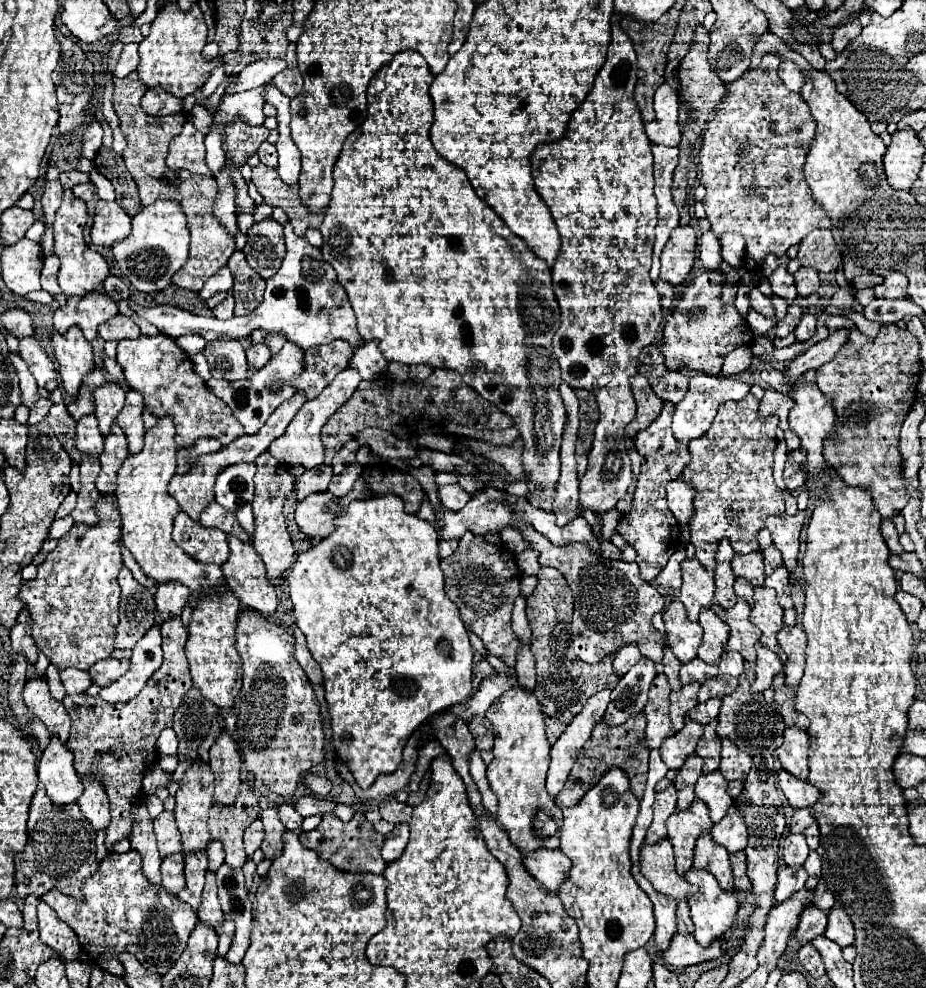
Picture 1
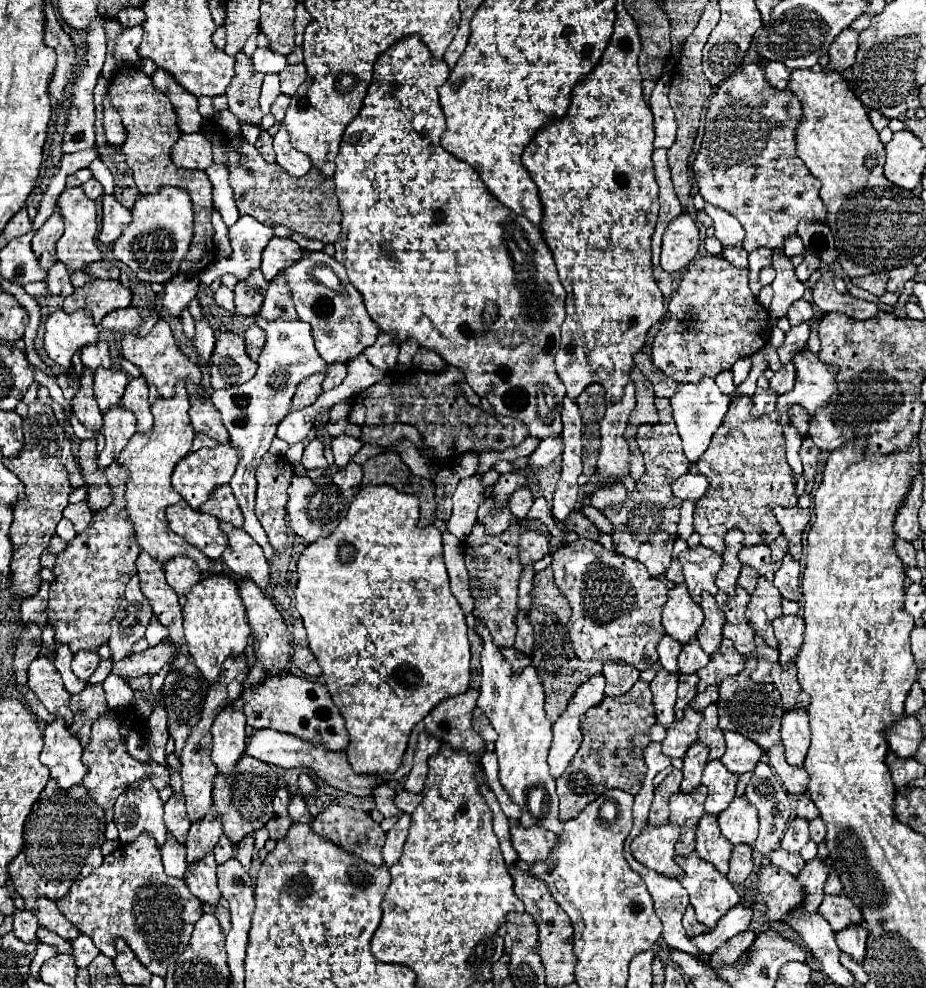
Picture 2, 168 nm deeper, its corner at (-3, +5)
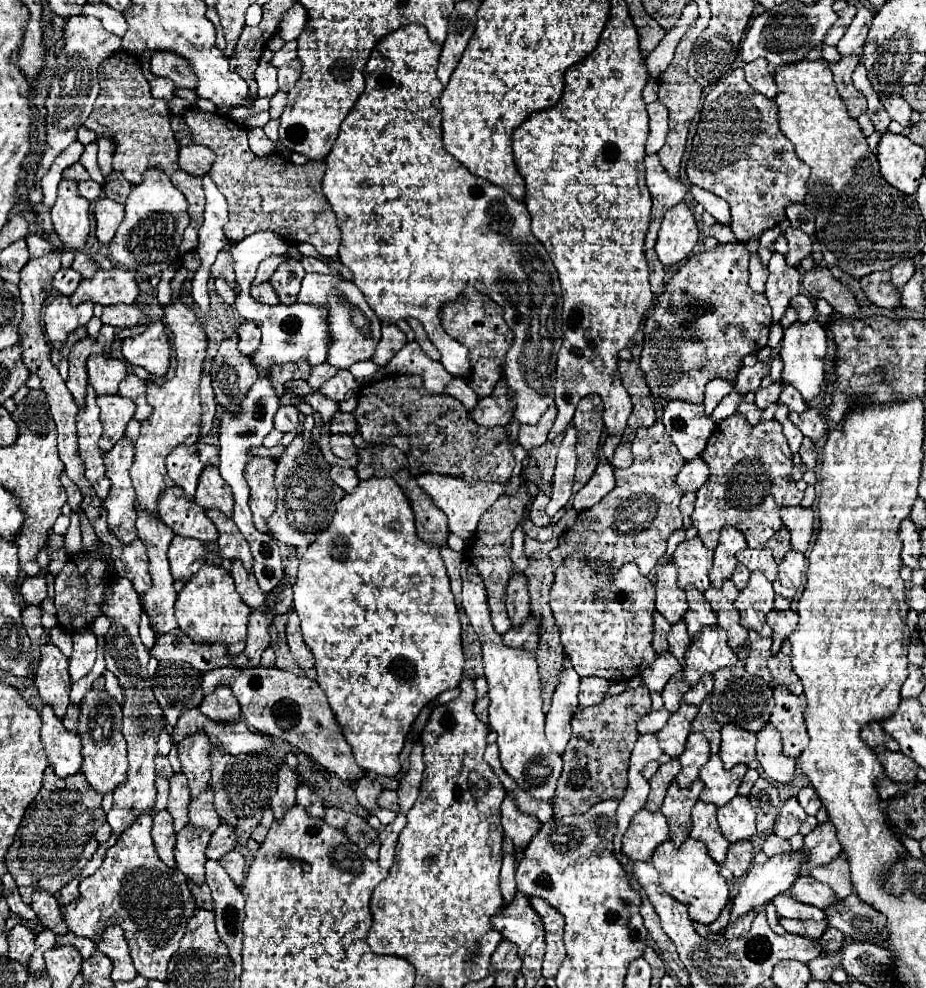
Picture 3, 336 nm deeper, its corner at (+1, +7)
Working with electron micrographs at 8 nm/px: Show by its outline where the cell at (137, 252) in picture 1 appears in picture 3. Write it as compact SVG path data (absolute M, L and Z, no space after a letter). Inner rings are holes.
M149 167L143 175L143 181L131 187L131 193L125 201L125 219L117 229L109 251L115 261L129 271L147 277L161 275L177 259L183 231L187 225L187 199L159 167Z

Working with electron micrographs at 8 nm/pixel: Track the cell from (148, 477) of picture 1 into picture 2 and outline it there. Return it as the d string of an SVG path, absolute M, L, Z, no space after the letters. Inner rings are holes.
M183 381L177 383L175 397L157 399L151 407L151 413L155 419L153 429L143 435L135 433L131 437L131 441L127 443L127 447L121 451L121 455L117 457L117 463L129 471L127 491L125 491L127 515L129 515L127 519L133 525L137 545L143 551L147 551L155 561L167 563L173 557L185 555L185 557L191 557L203 573L207 573L211 567L211 559L205 557L195 547L187 545L181 537L177 537L169 529L169 521L165 519L165 509L171 503L177 503L181 499L181 495L177 491L173 491L173 487L171 487L171 473L173 473L177 461L183 459L183 455L187 455L191 451L191 443L195 437L195 431L189 421L189 395L187 395L185 383Z

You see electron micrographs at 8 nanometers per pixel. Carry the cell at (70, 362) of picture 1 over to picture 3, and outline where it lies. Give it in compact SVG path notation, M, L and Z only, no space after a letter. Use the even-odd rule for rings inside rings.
M57 295L47 307L43 315L45 333L53 347L61 347L71 331L85 325L93 317L93 303L81 303L73 307L69 297Z

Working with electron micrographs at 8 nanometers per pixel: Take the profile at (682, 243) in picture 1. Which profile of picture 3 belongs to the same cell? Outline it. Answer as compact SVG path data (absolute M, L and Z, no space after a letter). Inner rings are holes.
M685 203L671 207L661 223L655 251L663 265L675 265L687 259L699 239L699 229L691 209Z

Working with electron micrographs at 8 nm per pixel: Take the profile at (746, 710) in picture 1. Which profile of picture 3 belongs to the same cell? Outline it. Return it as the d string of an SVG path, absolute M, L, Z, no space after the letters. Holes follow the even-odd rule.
M749 645L742 646L737 653L739 661L735 665L713 673L715 685L711 691L711 709L715 713L717 723L721 723L721 725L733 723L733 725L739 725L751 733L757 733L769 721L775 703L773 703L773 691L759 677L753 677L745 671L745 661L749 652Z

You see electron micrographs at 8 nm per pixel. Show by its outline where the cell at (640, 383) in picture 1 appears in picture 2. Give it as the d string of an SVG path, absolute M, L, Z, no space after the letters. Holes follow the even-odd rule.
M633 367L633 371L631 371L631 381L635 383L635 389L637 389L637 407L633 409L631 419L629 419L629 429L625 431L625 439L629 443L633 443L635 431L637 431L639 425L657 423L659 421L657 409L655 409L653 383L649 379L645 379L645 375L637 367Z

